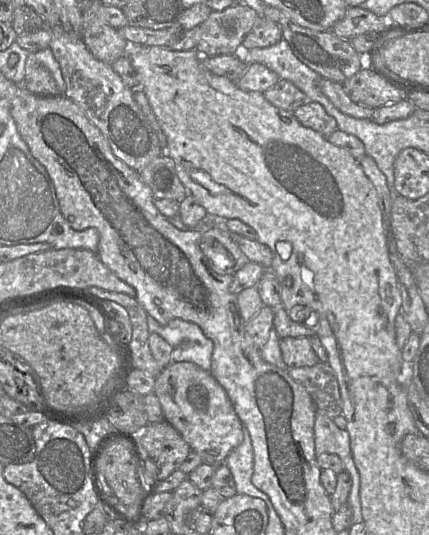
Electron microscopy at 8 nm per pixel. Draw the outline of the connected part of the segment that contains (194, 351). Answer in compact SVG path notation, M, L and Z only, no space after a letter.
M149 314L146 319L149 332L160 335L172 347L171 362L192 362L210 371L214 344L197 324L173 319L162 326Z

